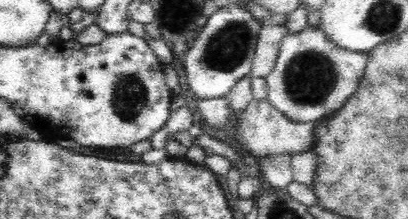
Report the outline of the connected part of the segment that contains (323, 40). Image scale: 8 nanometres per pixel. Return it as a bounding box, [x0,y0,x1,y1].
[267,26,368,122]

